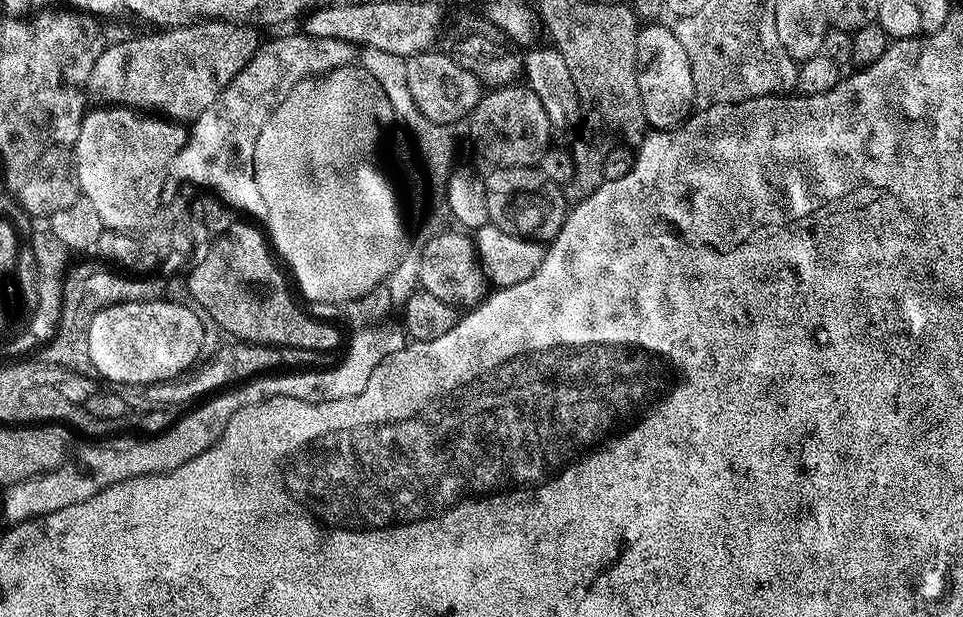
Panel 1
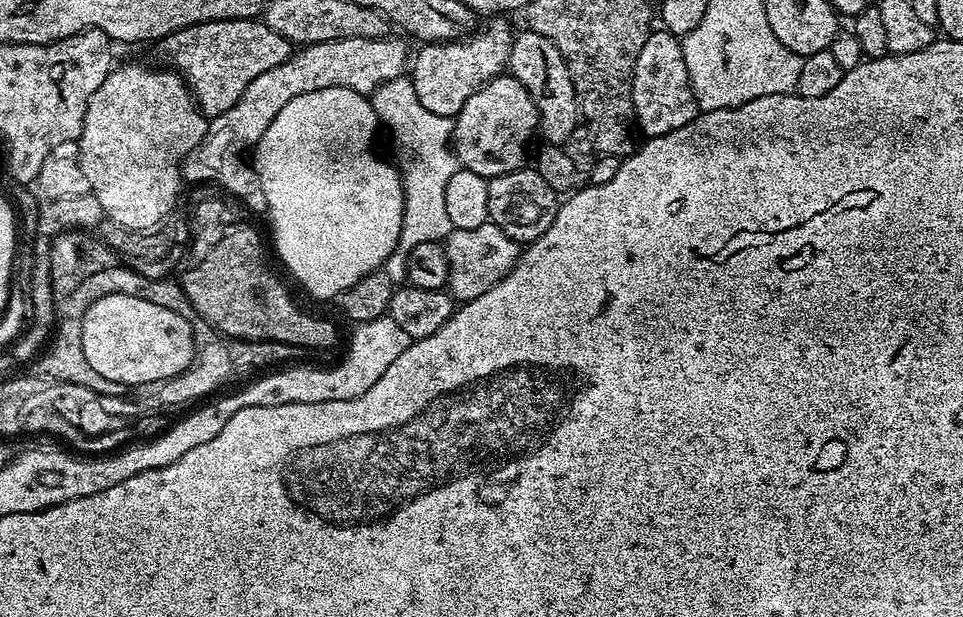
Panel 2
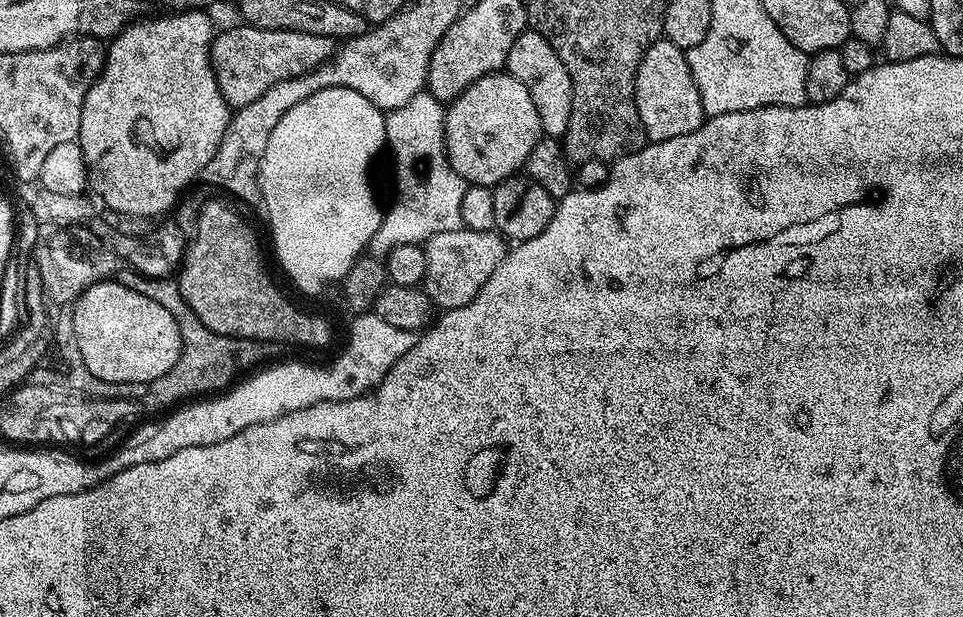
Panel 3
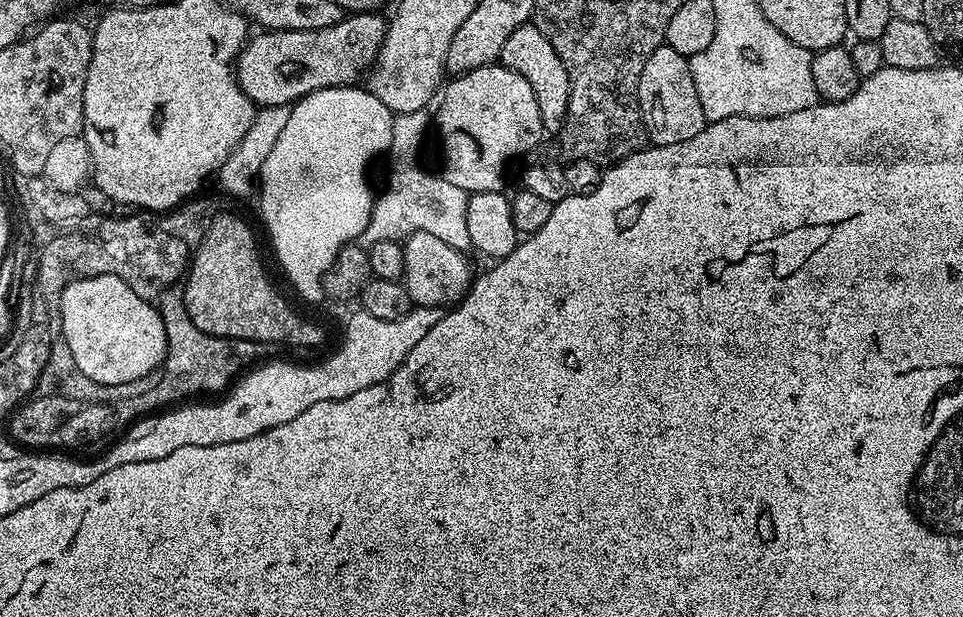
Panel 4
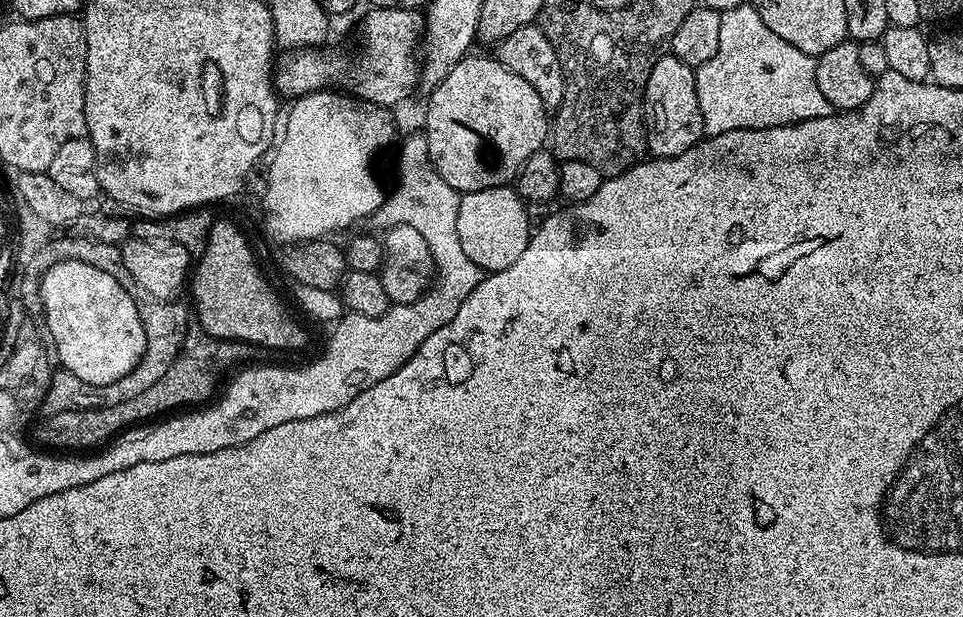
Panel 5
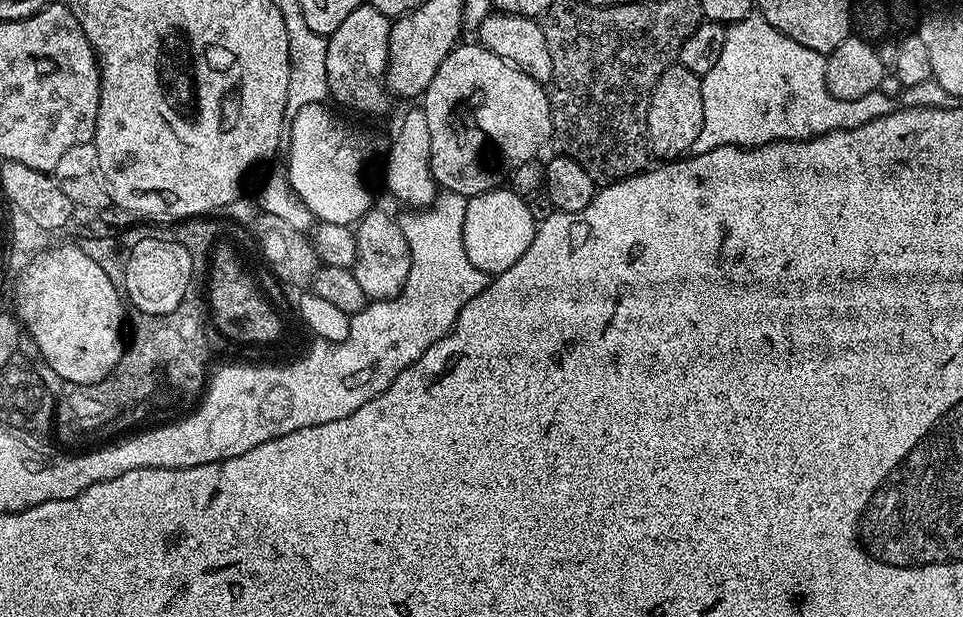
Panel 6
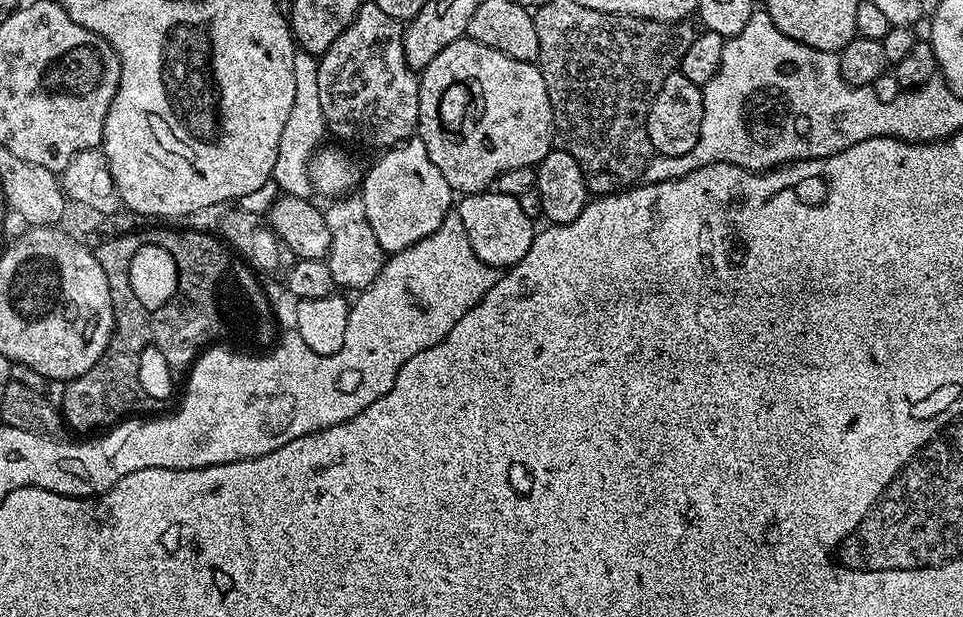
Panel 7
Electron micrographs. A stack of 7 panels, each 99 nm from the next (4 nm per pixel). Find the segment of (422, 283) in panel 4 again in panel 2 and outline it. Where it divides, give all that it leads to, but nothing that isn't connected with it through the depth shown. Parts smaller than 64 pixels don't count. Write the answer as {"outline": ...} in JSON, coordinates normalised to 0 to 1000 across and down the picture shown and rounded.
{"outline":[[[506,360],[491,371],[474,371],[459,395],[465,420],[464,472],[470,488],[485,489],[505,476],[518,454],[532,442],[532,434],[542,413],[541,397],[532,389],[515,363]]]}

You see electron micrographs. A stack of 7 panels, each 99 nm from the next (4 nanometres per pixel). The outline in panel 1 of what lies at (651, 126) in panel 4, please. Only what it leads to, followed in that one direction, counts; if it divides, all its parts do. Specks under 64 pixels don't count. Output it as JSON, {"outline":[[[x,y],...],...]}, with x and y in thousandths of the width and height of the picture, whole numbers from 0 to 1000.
{"outline":[[[690,36],[670,37],[665,47],[660,76],[660,138],[669,198],[674,209],[703,206],[721,180],[724,160],[717,94],[712,94],[712,79],[704,68],[701,50],[695,41],[693,45]]]}

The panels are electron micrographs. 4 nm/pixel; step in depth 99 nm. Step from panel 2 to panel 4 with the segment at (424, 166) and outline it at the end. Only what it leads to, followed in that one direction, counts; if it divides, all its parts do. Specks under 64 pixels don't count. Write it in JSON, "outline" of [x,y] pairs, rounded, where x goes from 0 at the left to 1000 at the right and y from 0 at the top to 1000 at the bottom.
{"outline":[[[443,180],[417,182],[408,186],[407,191],[407,238],[403,272],[407,280],[403,285],[403,306],[389,319],[384,360],[380,373],[374,379],[370,394],[374,402],[381,405],[389,392],[397,389],[415,389],[423,386],[427,376],[441,376],[451,379],[451,386],[459,386],[467,399],[482,405],[488,397],[488,378],[484,370],[484,344],[487,313],[482,311],[476,301],[463,295],[463,288],[456,277],[443,279],[440,266],[436,261],[436,245],[440,240],[440,219],[447,214],[447,188]]]}

